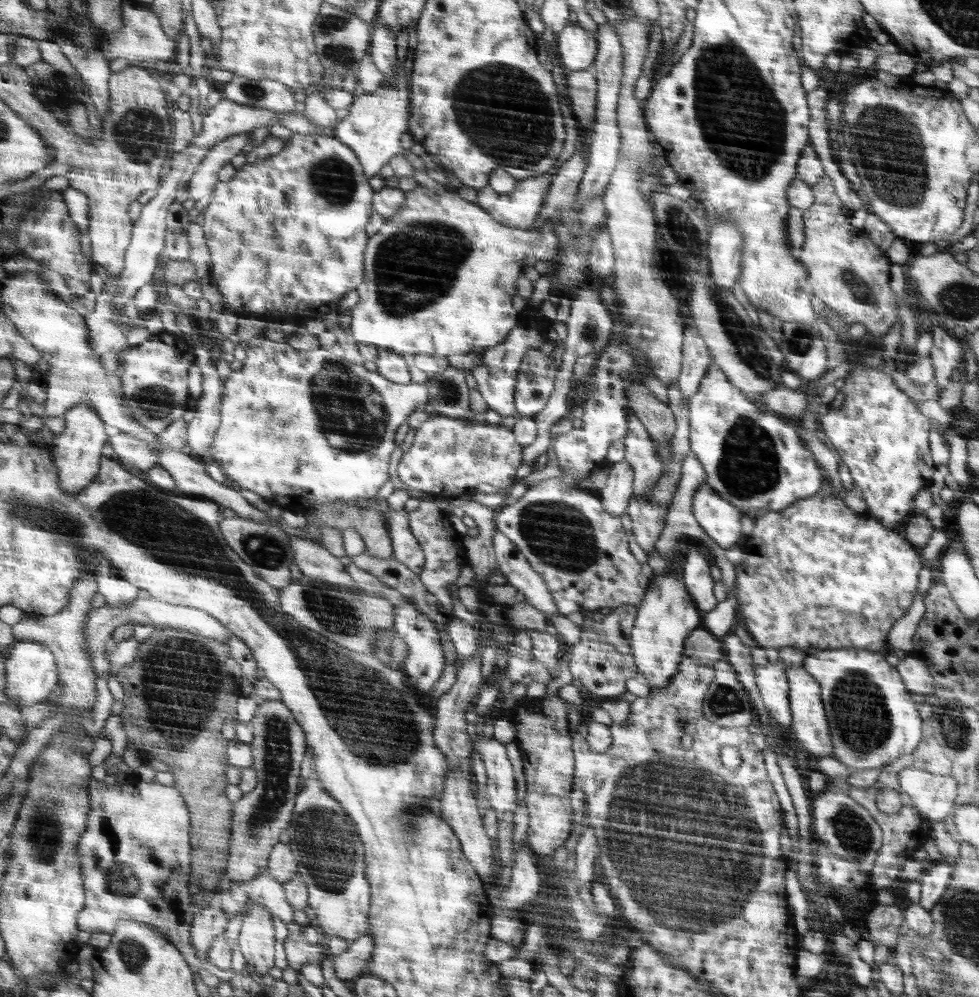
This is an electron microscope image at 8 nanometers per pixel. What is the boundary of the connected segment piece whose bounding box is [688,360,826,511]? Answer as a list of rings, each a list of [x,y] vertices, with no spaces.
[[[710,361],[710,367],[708,371],[704,373],[702,381],[700,381],[700,387],[694,396],[691,396],[688,400],[688,416],[690,416],[690,450],[694,452],[696,458],[702,463],[704,467],[706,477],[706,484],[710,485],[712,489],[724,498],[724,500],[730,501],[736,508],[743,510],[758,510],[758,508],[766,508],[766,510],[781,510],[791,506],[792,503],[798,502],[800,499],[806,499],[809,496],[815,495],[818,492],[818,488],[822,486],[824,482],[824,477],[826,477],[823,470],[818,470],[818,462],[815,460],[815,455],[810,450],[804,448],[804,444],[800,442],[798,434],[794,432],[794,426],[792,426],[792,421],[782,422],[778,418],[778,413],[760,406],[755,401],[752,401],[741,389],[739,389],[735,384],[732,384],[728,380],[727,373],[723,371],[714,361]]]

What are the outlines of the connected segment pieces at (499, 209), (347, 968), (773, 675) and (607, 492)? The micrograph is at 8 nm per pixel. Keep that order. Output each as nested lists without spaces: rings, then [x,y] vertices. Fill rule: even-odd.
[[[538,176],[518,181],[509,194],[497,194],[490,185],[478,189],[476,204],[491,213],[500,223],[514,228],[531,228],[544,203],[552,176]]]
[[[370,929],[360,938],[354,940],[346,952],[331,956],[334,976],[340,980],[356,979],[366,971],[366,960],[372,956],[374,937]]]
[[[783,662],[758,666],[755,664],[756,686],[768,714],[782,728],[790,729],[792,711],[790,704],[790,681]]]
[[[626,459],[612,464],[609,469],[606,486],[599,490],[599,494],[608,513],[620,517],[627,512],[628,503],[633,496],[634,471]]]

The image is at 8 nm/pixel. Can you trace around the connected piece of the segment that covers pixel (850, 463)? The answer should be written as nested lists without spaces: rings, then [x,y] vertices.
[[[852,368],[843,379],[843,385],[837,390],[837,397],[829,402],[828,412],[819,420],[820,434],[830,439],[844,464],[849,468],[856,486],[862,490],[867,504],[867,514],[875,520],[882,521],[887,528],[902,526],[911,519],[914,512],[920,512],[914,506],[914,496],[932,484],[936,464],[930,456],[928,434],[930,420],[920,414],[920,410],[910,402],[910,398],[892,382],[889,374],[878,372],[873,368]]]

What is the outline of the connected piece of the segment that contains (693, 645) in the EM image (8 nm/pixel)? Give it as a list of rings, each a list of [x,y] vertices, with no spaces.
[[[702,627],[692,632],[686,640],[686,656],[697,664],[713,667],[724,658],[726,650],[714,635]]]

